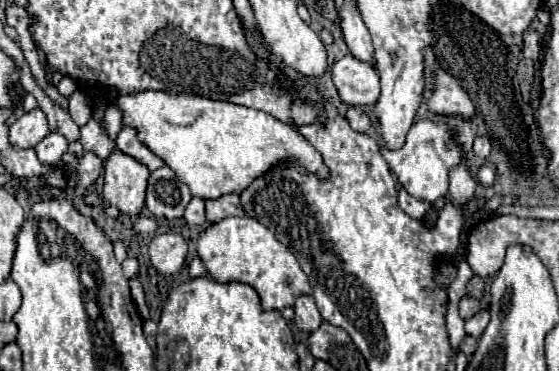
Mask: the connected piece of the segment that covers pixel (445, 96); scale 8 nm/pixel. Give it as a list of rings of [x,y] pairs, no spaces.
[[[441,67],[435,69],[435,87],[427,101],[429,111],[433,115],[447,115],[447,117],[461,117],[473,121],[475,117],[475,103],[467,91],[463,91],[457,77]]]

